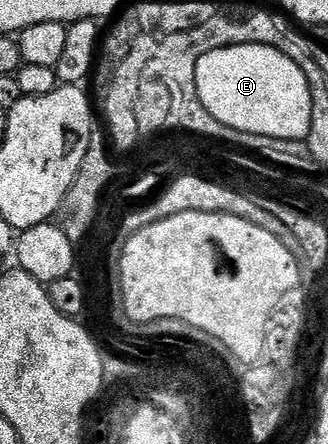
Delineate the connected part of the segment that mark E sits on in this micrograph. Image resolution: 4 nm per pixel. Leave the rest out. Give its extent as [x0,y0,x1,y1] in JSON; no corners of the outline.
[196,43,312,140]

